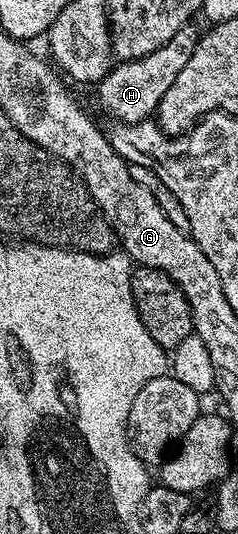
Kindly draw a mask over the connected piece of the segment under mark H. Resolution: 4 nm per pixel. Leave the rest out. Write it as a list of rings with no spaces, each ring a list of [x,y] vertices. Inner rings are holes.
[[[193,23],[185,24],[160,50],[152,50],[152,54],[144,54],[136,60],[125,60],[115,63],[110,73],[99,80],[96,85],[98,104],[106,112],[111,112],[118,122],[137,122],[151,119],[157,113],[158,103],[168,94],[172,82],[184,70],[188,58],[192,58],[192,50],[196,50],[199,29],[194,29]]]

